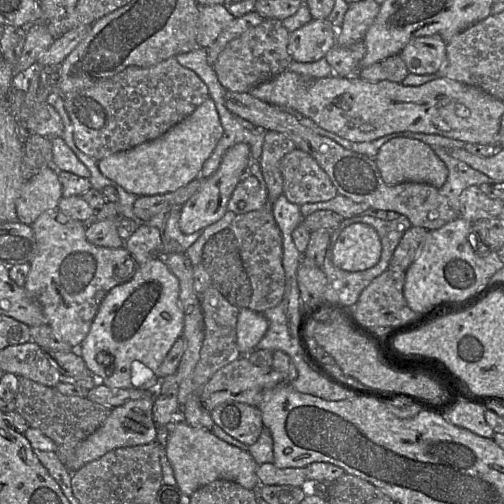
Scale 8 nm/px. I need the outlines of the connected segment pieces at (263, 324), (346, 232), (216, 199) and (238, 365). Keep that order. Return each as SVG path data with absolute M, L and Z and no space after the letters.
M241 309L236 326L237 345L242 355L248 355L257 347L268 330L269 324L262 313Z
M354 223L344 229L328 230L330 237L330 261L346 272L359 272L374 267L381 257L381 242L374 228L364 223Z
M246 143L235 144L226 151L218 170L206 177L198 190L182 205L179 227L183 233L202 231L225 215L230 198L243 176L247 175L251 161L250 146Z
M241 356L214 373L202 386L200 400L203 407L208 411L212 411L215 407L225 402L239 402L258 407L266 389L273 388L282 383L290 384L295 376L296 368L294 365L291 365L287 373L281 373L272 367L256 366L244 356Z

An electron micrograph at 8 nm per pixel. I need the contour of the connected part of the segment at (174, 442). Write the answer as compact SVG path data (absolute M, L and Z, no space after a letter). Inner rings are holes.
M183 420L176 421L171 426L164 450L173 469L177 487L188 496L219 479L235 482L249 490L259 490L260 486L265 486L260 485L257 477L259 464L248 451L230 445L211 431L193 427Z

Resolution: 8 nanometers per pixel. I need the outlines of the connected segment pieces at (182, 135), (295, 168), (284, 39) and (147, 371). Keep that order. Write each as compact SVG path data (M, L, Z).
M209 98L161 136L98 160L99 171L135 195L173 192L200 176L205 160L223 134L214 101Z
M295 148L280 162L283 195L298 206L328 201L338 195L327 173L307 152Z
M265 19L231 40L212 65L221 85L226 90L249 92L256 85L287 70L293 61L287 50L290 33L282 20Z
M163 258L139 265L127 282L112 288L99 305L89 332L73 353L79 355L99 383L110 388L155 391L162 377L158 369L183 334L179 280Z

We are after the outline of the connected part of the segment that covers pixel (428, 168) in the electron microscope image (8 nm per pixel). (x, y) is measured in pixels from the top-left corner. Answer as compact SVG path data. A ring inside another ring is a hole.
M404 137L390 139L381 146L374 159L383 181L389 185L417 182L439 189L445 183L448 175L446 165L435 154L432 147L417 139Z

